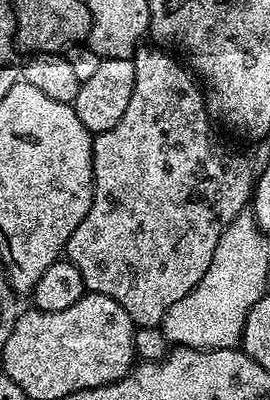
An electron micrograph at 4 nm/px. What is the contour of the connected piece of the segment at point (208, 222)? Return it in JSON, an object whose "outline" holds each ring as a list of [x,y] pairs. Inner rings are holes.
{"outline":[[[141,47],[130,58],[134,63],[134,95],[130,95],[130,103],[126,106],[122,119],[118,119],[118,123],[114,123],[110,131],[102,131],[93,136],[92,176],[94,184],[90,211],[86,211],[86,219],[82,219],[78,227],[74,227],[66,250],[66,260],[74,263],[78,271],[82,271],[82,283],[85,290],[89,293],[110,295],[110,299],[119,303],[122,311],[130,315],[132,324],[137,327],[159,326],[164,320],[166,311],[170,311],[170,307],[174,307],[174,303],[178,303],[178,299],[186,296],[200,282],[202,275],[206,275],[206,267],[210,267],[210,259],[214,259],[214,247],[218,247],[218,239],[222,239],[222,233],[226,231],[228,224],[239,213],[249,208],[254,190],[254,172],[252,173],[251,167],[248,166],[247,159],[239,157],[234,150],[227,149],[220,142],[219,135],[212,130],[214,121],[208,112],[205,94],[203,92],[200,94],[201,86],[197,78],[171,52],[160,47],[151,48]]]}

